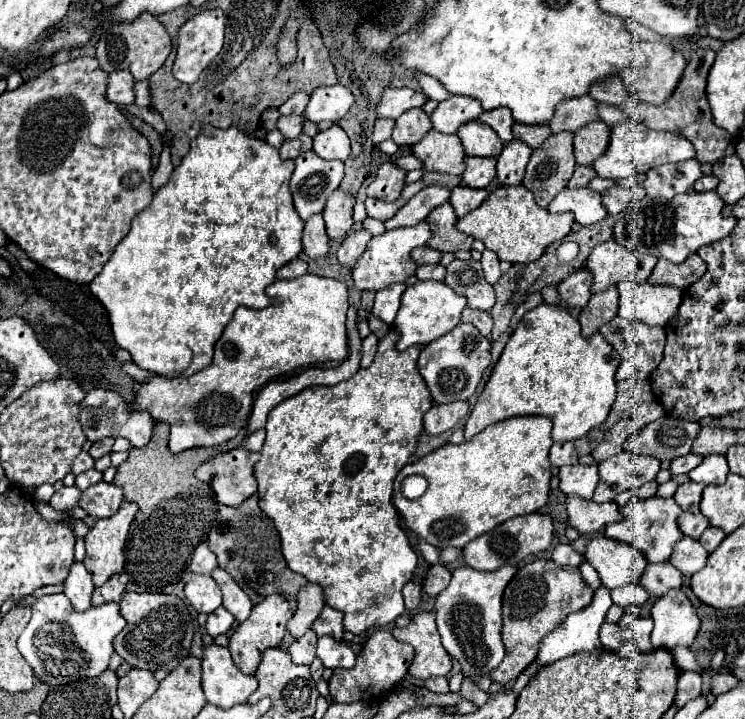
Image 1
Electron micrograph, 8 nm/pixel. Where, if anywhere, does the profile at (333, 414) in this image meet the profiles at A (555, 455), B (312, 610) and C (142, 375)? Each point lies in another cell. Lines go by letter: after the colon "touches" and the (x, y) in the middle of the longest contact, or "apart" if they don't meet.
A: apart
B: touches (322, 590)
C: apart

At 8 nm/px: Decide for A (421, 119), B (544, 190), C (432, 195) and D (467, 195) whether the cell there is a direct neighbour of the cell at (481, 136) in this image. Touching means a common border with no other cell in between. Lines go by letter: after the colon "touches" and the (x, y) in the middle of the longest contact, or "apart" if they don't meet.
A: apart
B: apart
C: apart
D: apart

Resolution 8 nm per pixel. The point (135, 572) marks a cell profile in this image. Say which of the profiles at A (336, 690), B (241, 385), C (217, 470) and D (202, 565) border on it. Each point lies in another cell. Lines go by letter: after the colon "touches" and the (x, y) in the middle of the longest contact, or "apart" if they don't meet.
A: apart
B: touches (191, 447)
C: touches (206, 482)
D: touches (191, 556)

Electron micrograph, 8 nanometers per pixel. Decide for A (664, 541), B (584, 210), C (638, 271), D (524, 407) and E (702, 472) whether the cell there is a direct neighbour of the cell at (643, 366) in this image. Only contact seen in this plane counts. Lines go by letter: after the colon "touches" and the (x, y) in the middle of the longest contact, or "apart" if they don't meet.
A: apart
B: apart
C: apart
D: touches (615, 350)
E: apart

